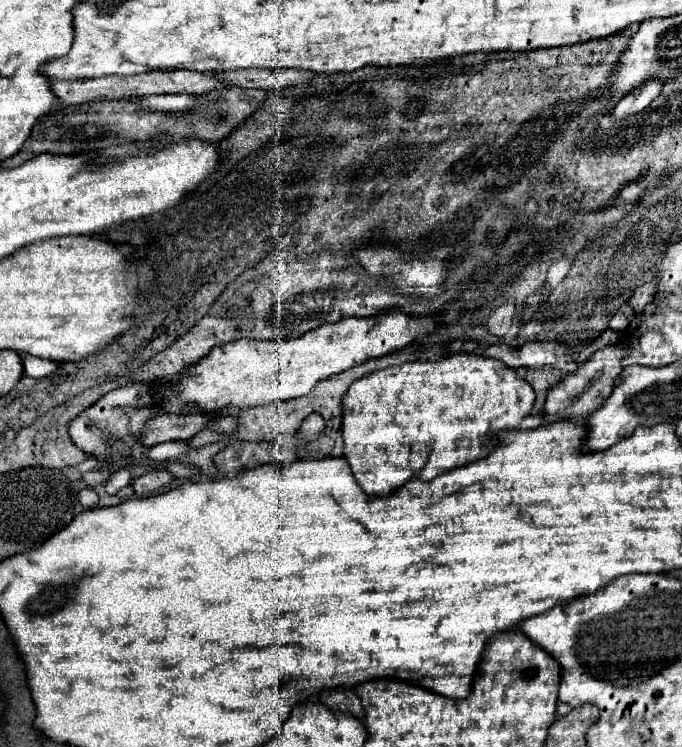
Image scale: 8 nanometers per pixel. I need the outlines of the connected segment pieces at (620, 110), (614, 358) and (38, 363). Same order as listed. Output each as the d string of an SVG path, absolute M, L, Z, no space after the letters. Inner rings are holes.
M649 82L649 86L641 86L641 90L633 90L633 94L629 94L629 98L623 98L615 108L613 108L613 120L621 122L629 116L635 116L639 112L643 112L661 92L663 82Z
M609 344L603 350L597 350L585 364L579 366L575 374L565 376L555 388L549 390L547 402L545 402L545 418L561 420L561 418L573 418L573 420L585 420L591 416L601 404L611 396L615 378L619 376L621 360L629 354L629 346L625 344Z
M25 356L23 358L23 366L25 366L25 374L27 376L33 376L33 378L45 378L49 374L53 374L57 370L57 362L53 360L43 360L43 358L37 358L37 356Z

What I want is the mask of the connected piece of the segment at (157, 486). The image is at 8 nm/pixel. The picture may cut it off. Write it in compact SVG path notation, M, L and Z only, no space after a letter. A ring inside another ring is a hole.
M153 470L153 472L143 474L137 480L133 480L133 488L139 496L147 496L147 494L159 492L161 488L169 486L171 480L173 480L173 476L167 470Z

